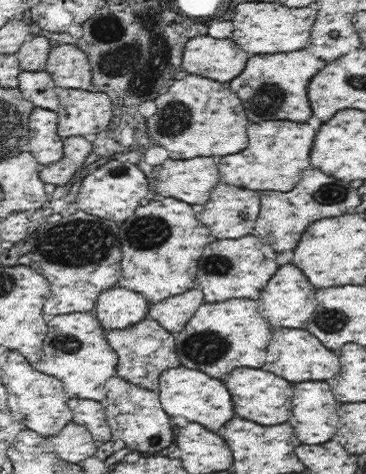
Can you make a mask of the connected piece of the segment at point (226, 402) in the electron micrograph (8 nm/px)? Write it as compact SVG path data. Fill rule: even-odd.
M180 366L167 369L159 375L159 399L164 412L170 417L184 417L206 429L218 431L226 421L234 417L234 405L228 389L222 381L210 377L207 373Z

